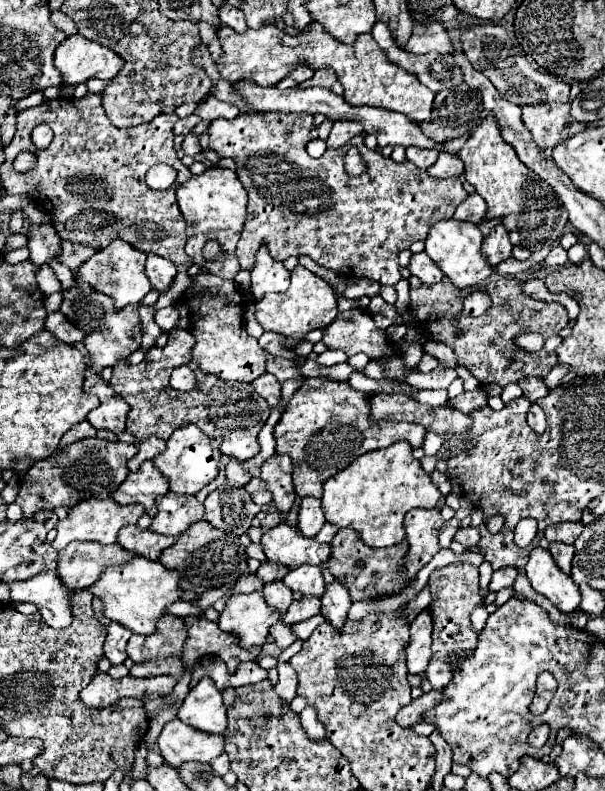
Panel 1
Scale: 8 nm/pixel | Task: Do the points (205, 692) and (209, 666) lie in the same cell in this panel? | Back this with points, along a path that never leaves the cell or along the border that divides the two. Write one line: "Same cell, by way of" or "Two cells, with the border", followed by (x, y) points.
Two cells, with the border (189, 688), (194, 688), (204, 677), (208, 676), (214, 680), (216, 687), (222, 692)

